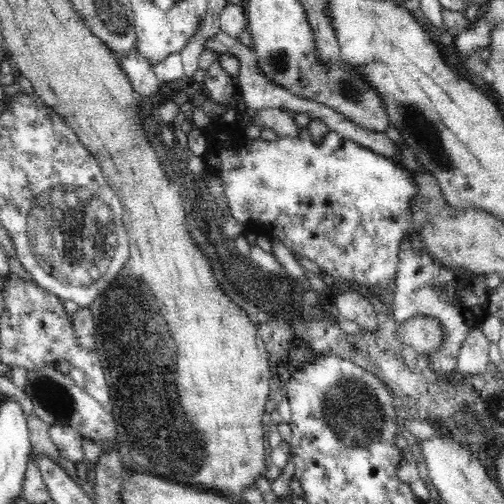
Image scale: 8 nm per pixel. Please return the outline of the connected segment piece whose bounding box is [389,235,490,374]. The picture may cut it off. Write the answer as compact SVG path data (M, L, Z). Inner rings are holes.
M409 235L401 242L401 257L395 274L394 300L389 314L398 323L416 315L437 318L442 325L443 341L437 351L428 353L428 366L434 372L450 374L457 370L457 358L468 332L480 325L487 313L488 296L484 276L466 269L452 269L436 261L425 249L417 252L412 248Z

